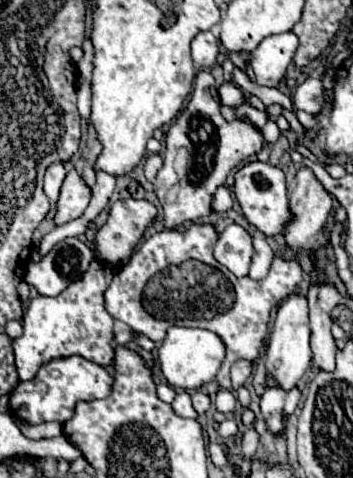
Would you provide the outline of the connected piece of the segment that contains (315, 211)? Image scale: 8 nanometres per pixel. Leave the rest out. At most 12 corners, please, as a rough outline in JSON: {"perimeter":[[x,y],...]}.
{"perimeter":[[300,169],[290,195],[286,249],[324,245],[322,225],[332,195],[310,169]]}

